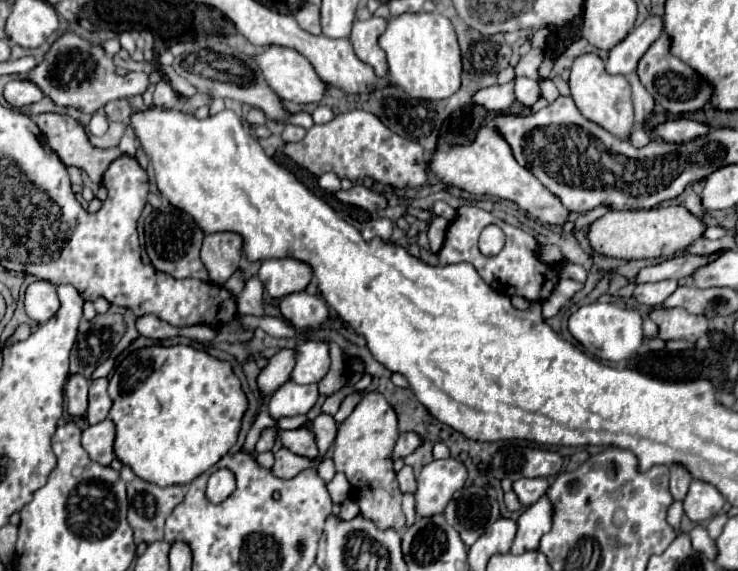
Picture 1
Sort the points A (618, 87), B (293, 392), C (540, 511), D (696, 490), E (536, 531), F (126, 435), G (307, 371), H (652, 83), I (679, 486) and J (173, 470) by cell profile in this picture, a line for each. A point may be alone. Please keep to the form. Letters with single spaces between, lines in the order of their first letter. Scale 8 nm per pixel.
A
B
C E
D
F J
G
H
I

